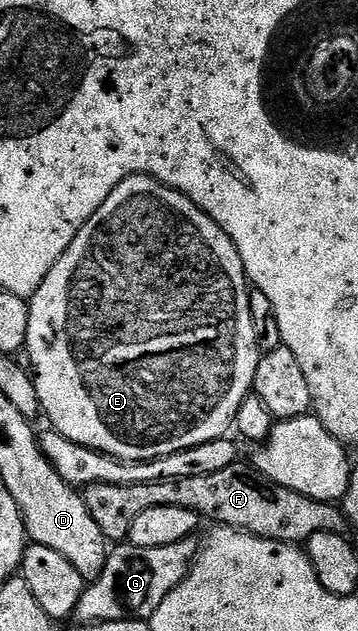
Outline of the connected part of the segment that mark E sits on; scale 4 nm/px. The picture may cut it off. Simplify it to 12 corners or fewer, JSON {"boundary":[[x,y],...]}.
{"boundary":[[133,174],[28,303],[43,417],[121,462],[233,429],[230,236]]}

